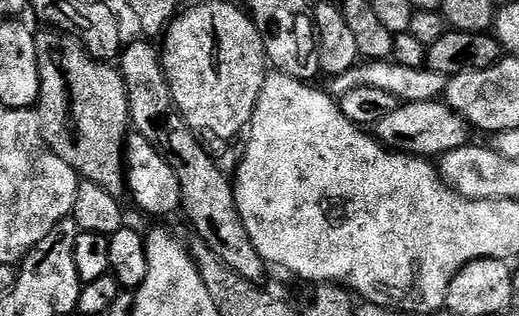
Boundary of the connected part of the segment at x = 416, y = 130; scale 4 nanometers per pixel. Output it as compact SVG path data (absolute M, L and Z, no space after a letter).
M443 99L401 103L394 114L382 118L382 122L374 126L374 135L385 148L425 158L439 158L450 150L469 147L468 132L468 121L463 120Z

